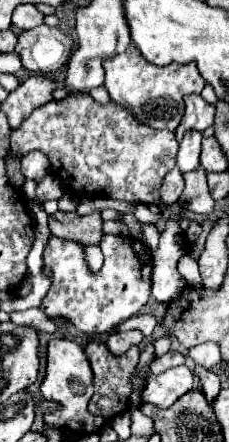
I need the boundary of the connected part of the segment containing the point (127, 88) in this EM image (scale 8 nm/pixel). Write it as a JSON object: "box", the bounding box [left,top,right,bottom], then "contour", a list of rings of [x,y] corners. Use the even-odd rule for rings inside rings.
{"box":[103,44,205,130],"contour":[[[131,44],[123,54],[109,58],[103,62],[105,68],[105,88],[117,104],[127,108],[135,114],[137,120],[141,120],[147,126],[153,128],[167,128],[175,130],[183,118],[183,96],[187,94],[199,94],[205,86],[205,80],[201,78],[197,64],[171,64],[171,66],[155,66],[147,62],[135,44]]]}

